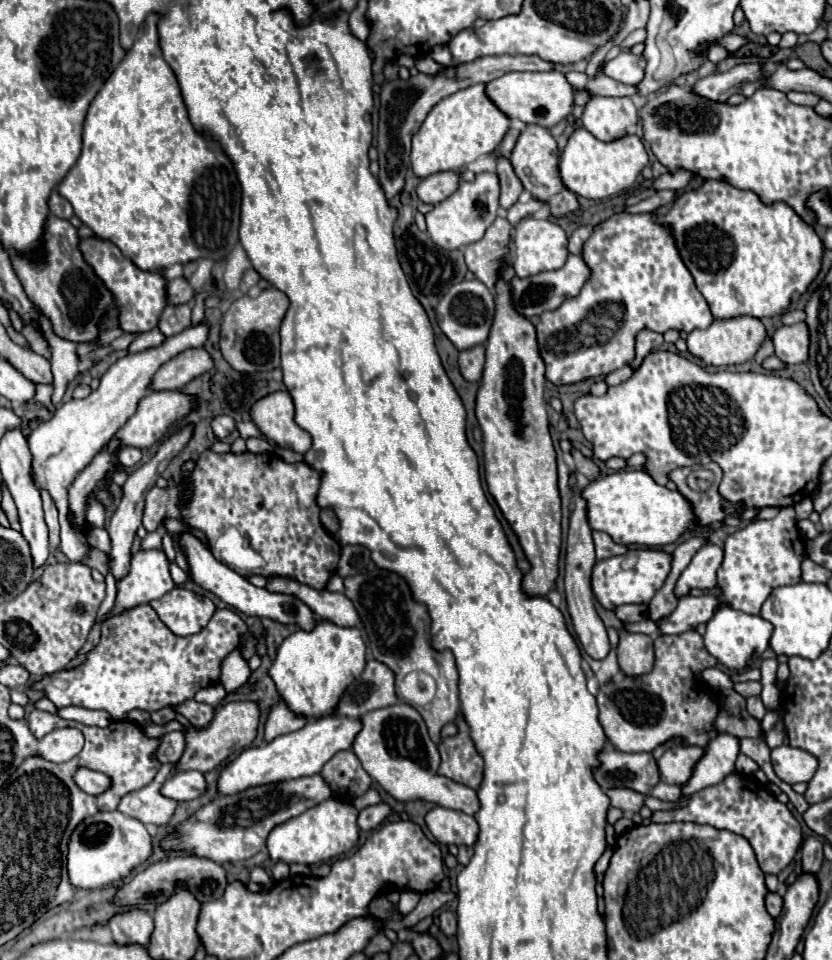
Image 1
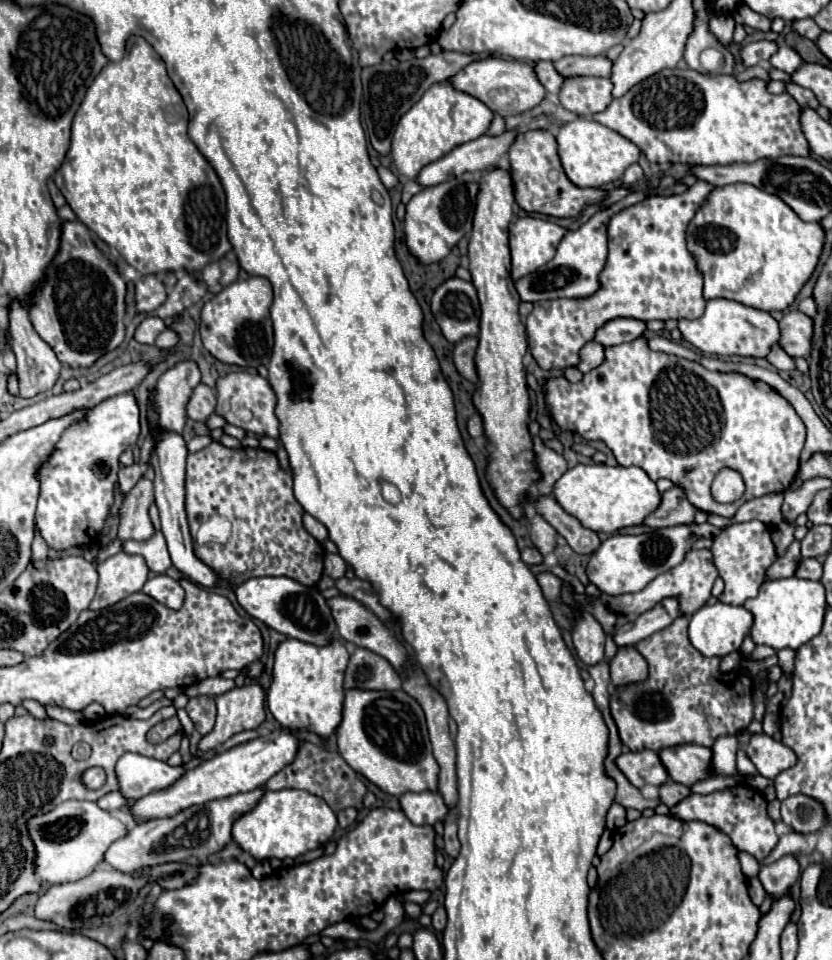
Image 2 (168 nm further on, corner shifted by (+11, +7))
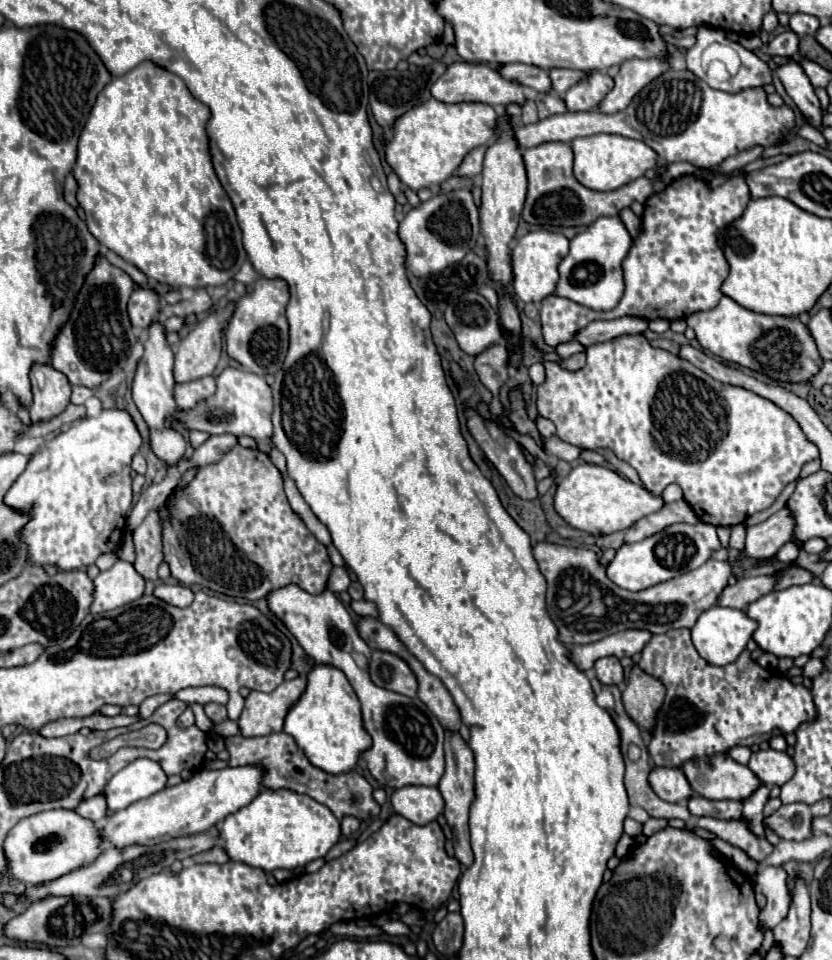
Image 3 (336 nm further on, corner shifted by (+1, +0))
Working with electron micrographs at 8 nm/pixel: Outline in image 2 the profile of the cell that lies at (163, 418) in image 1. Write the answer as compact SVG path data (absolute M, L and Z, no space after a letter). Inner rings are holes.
M121 393L101 401L81 425L71 425L63 433L53 457L39 471L41 495L35 523L49 547L85 547L99 539L99 531L113 505L119 455L137 443L139 433L139 405L133 393Z

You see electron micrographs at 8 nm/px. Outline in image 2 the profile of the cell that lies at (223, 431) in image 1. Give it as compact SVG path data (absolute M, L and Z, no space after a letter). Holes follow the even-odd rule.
M197 385L191 401L187 403L187 417L205 423L215 413L215 407L217 407L215 393L207 385Z

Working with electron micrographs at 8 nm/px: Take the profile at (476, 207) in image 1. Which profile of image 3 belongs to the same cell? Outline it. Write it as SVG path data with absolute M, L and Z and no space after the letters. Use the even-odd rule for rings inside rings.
M461 188L447 194L437 194L423 202L419 208L411 208L399 224L399 238L405 244L407 270L421 278L459 262L479 238L479 212L469 190Z

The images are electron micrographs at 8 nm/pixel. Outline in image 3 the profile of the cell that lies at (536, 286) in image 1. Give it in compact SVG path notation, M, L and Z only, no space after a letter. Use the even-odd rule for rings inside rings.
M603 216L595 220L585 232L577 234L571 240L569 254L559 264L559 284L555 288L557 296L569 298L577 304L583 304L591 310L611 310L619 304L625 282L623 282L623 268L621 262L629 254L629 248L633 244L633 238L629 236L625 224L619 220L619 216Z

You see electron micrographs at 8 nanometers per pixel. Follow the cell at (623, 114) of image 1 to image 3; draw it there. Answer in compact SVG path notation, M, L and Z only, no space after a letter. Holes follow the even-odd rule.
M589 72L583 80L579 80L575 86L571 86L565 92L565 104L569 112L587 112L595 110L603 96L611 90L613 78L605 72Z

